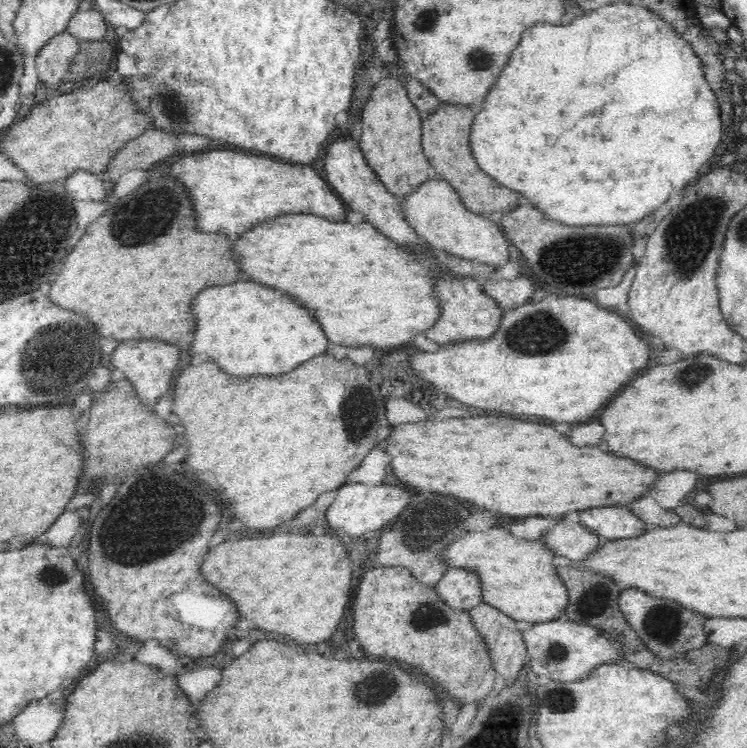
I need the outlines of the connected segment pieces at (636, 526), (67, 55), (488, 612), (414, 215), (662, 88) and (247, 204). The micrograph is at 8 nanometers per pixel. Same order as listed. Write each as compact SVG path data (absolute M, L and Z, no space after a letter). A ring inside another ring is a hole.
M604 506L578 511L580 523L604 540L640 536L649 526L629 507Z
M66 30L50 38L50 42L38 52L36 58L39 81L44 89L60 88L64 76L73 69L74 58L82 46L83 44Z
M484 602L471 608L469 611L474 627L478 629L478 633L480 633L480 635L484 637L484 641L486 641L486 647L488 647L488 651L490 651L492 665L494 665L496 673L504 678L505 686L511 685L525 666L524 658L526 658L527 653L522 631L516 627L517 621L505 615L500 609Z
M432 175L427 181L417 186L404 200L400 200L401 209L404 211L406 223L414 228L417 235L425 240L428 246L438 252L450 253L470 261L478 261L496 268L503 267L508 262L508 242L503 231L498 229L498 224L487 219L487 217L473 213L458 198L456 189L446 181Z
M610 3L596 10L585 12L576 17L570 24L554 25L538 23L527 28L520 39L518 48L512 52L506 68L500 72L496 84L490 88L482 110L474 118L472 126L472 150L480 164L480 168L486 174L490 174L496 182L500 182L506 188L518 190L526 196L526 200L532 200L530 204L536 204L536 209L542 210L544 217L560 222L567 226L608 226L608 224L626 224L634 226L644 216L656 212L658 206L664 207L668 200L668 194L673 190L680 190L690 180L694 180L700 174L700 168L714 156L716 146L721 143L722 119L717 103L715 91L708 85L705 78L702 61L682 36L678 36L670 23L656 15L646 7L628 3ZM578 138L610 138L610 140L578 140Z
M212 150L204 154L186 154L184 160L172 164L172 176L180 178L182 184L188 188L202 232L224 232L224 234L242 234L252 226L276 218L284 214L299 213L324 217L331 221L344 221L350 211L338 195L330 190L330 186L308 164L288 164L278 162L272 156L252 156L246 152L232 152L232 150Z

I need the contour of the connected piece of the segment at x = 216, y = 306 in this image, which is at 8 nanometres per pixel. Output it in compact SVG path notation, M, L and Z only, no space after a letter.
M242 281L213 286L200 292L192 304L196 317L192 353L208 355L226 373L247 377L292 372L300 364L326 353L330 340L312 310L300 306L280 290L262 286L260 281Z

